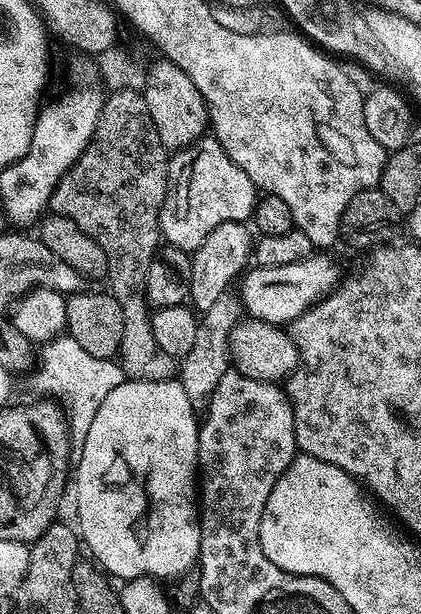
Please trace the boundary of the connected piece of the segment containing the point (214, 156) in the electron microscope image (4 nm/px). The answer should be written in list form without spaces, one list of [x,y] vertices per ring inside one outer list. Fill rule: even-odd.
[[[205,136],[199,138],[197,142],[175,151],[168,159],[168,194],[164,198],[164,203],[160,209],[160,233],[163,241],[170,246],[177,246],[179,250],[195,252],[218,228],[218,224],[227,222],[247,223],[252,217],[252,209],[258,201],[258,191],[256,185],[226,156],[222,144],[218,144],[215,136]]]

